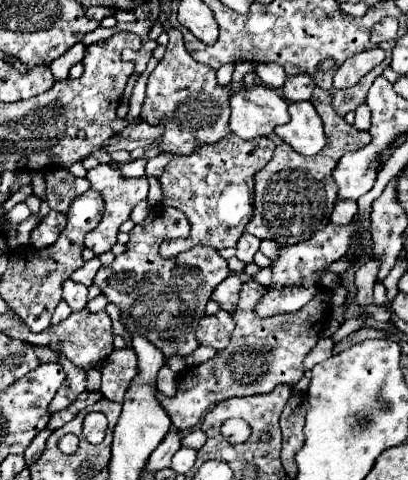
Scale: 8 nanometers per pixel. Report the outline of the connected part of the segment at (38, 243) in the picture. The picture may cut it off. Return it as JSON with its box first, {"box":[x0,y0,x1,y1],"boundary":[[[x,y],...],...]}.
{"box":[31,211,65,249],"boundary":[[[49,211],[45,219],[31,231],[31,245],[35,249],[51,247],[63,229],[65,229],[65,215],[57,211]]]}

